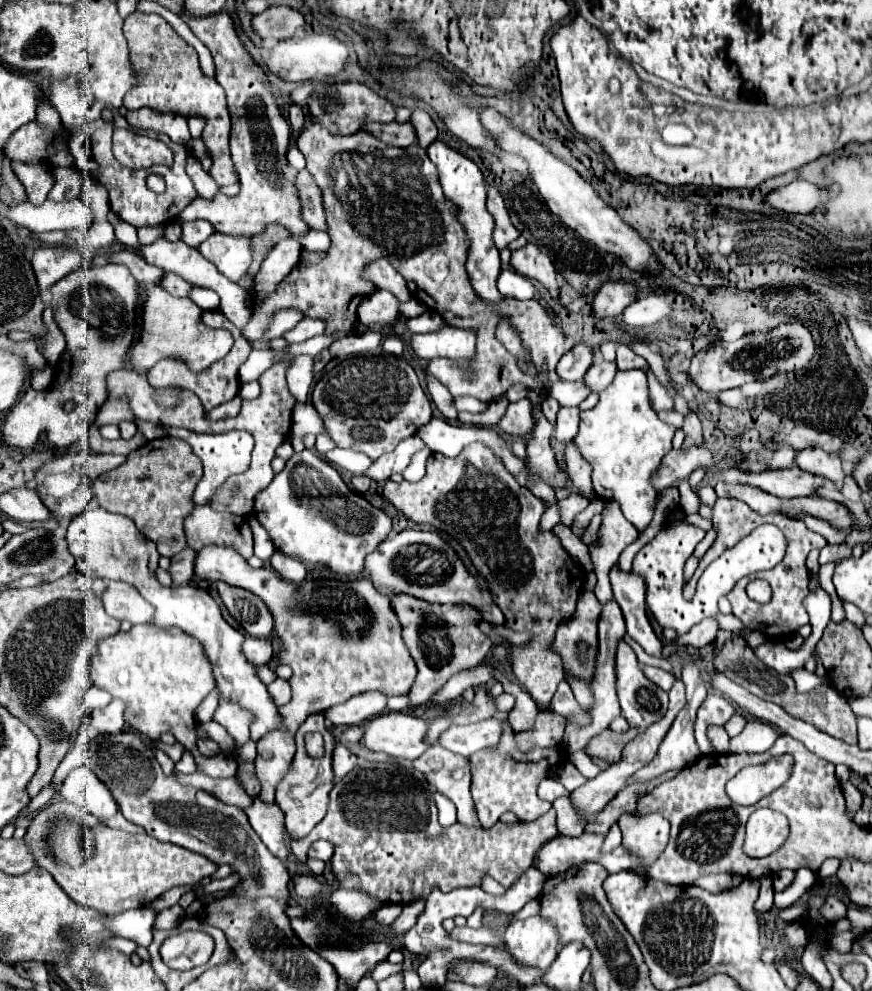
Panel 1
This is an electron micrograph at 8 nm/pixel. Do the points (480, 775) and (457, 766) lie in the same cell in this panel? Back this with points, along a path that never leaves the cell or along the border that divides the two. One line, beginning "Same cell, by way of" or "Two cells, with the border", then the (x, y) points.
Two cells, with the border (469, 758), (471, 770), (470, 792), (474, 801), (476, 814), (478, 815), (479, 821), (481, 822), (482, 826)

